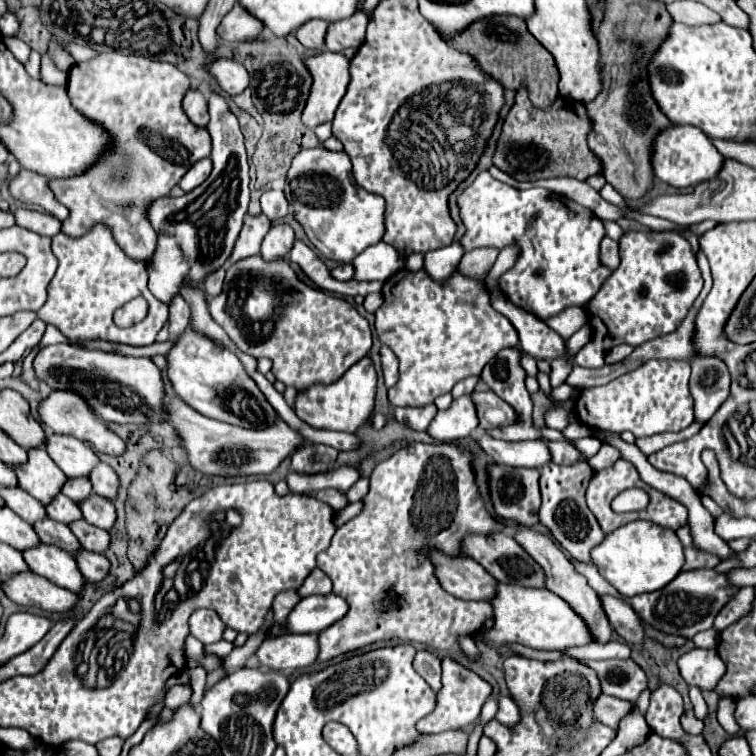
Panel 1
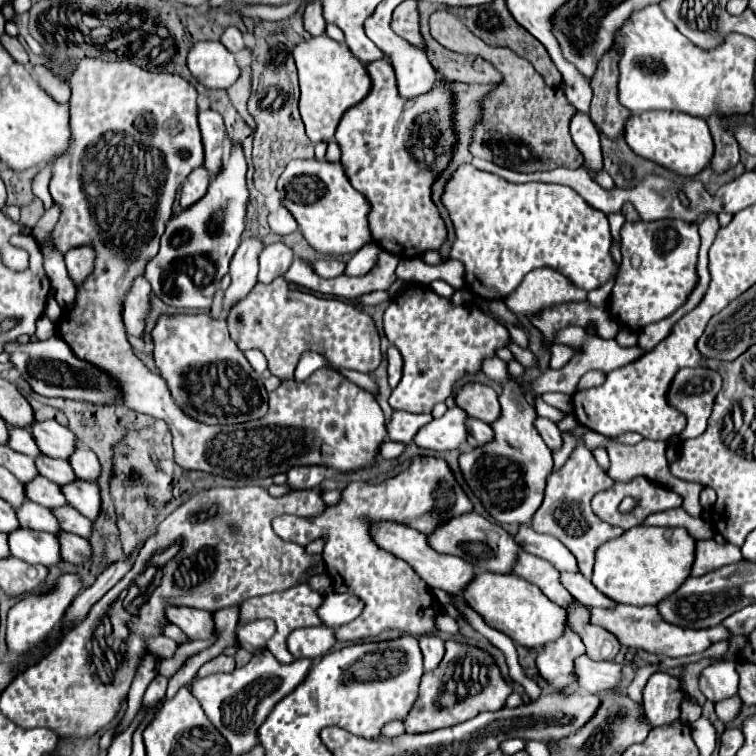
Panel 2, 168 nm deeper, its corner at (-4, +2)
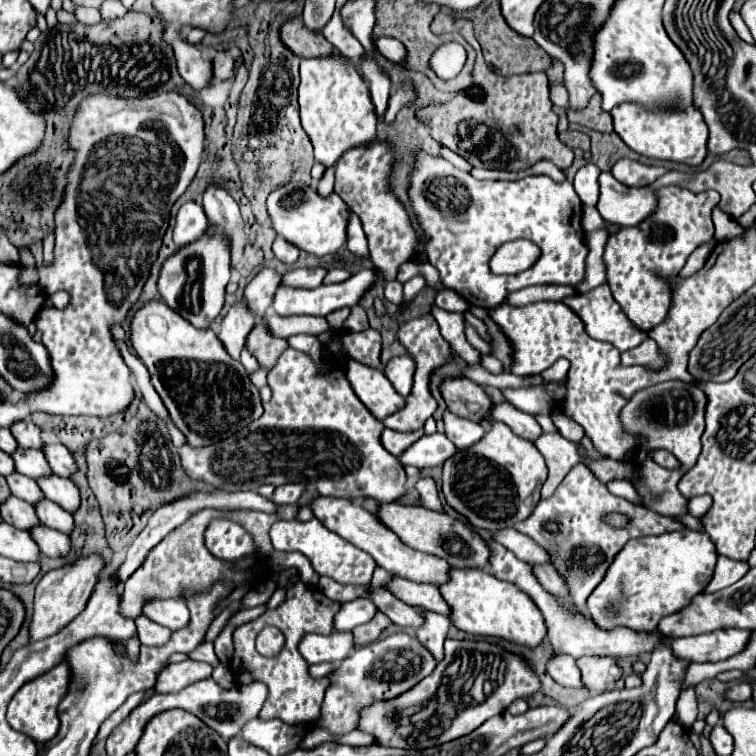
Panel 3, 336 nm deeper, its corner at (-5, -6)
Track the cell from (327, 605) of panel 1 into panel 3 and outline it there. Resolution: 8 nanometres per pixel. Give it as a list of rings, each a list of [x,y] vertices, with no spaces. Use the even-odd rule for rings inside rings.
[[[355,599],[355,601],[341,603],[339,611],[335,613],[333,629],[335,631],[351,631],[353,627],[371,621],[375,611],[377,611],[377,607],[369,599]]]

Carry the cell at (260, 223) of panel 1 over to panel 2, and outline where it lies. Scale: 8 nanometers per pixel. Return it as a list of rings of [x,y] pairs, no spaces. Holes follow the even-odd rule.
[[[246,237],[246,239],[242,239],[238,251],[234,253],[234,257],[230,261],[230,277],[232,277],[232,283],[226,289],[224,309],[222,309],[224,319],[226,319],[226,313],[230,311],[230,305],[236,305],[256,285],[258,255],[260,255],[262,249],[264,247],[262,247],[262,241],[260,239]]]

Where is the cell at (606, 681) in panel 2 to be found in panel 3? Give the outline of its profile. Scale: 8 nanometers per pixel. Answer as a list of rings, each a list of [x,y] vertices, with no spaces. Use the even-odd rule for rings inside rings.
[[[559,655],[559,657],[553,657],[549,663],[547,663],[547,673],[563,687],[573,687],[573,689],[583,689],[583,681],[581,681],[581,673],[579,673],[579,667],[575,663],[573,657],[567,657],[567,655]]]

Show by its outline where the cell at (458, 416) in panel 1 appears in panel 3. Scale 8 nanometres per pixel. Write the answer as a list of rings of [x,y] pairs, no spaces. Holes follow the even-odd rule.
[[[433,433],[433,435],[423,435],[419,441],[415,441],[401,457],[399,461],[403,465],[413,465],[417,469],[423,467],[435,467],[443,465],[447,459],[455,455],[457,447],[451,445],[445,433]]]

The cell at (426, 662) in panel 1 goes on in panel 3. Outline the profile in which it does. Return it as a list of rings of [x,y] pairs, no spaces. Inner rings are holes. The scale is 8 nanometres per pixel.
[[[425,613],[425,625],[419,627],[417,631],[417,639],[419,643],[435,657],[435,661],[439,663],[443,659],[443,641],[447,637],[447,629],[449,629],[451,621],[439,613]]]

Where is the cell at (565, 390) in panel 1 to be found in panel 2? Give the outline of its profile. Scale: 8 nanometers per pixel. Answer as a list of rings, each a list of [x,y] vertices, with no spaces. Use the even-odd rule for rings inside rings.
[[[544,393],[542,395],[542,399],[548,403],[548,405],[552,405],[552,407],[556,407],[556,409],[560,409],[562,413],[572,413],[572,397],[570,395],[564,395],[564,393]]]

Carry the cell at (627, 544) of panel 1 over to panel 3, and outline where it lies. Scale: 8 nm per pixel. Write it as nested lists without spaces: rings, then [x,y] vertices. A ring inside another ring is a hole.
[[[691,529],[629,541],[615,555],[599,587],[589,595],[589,615],[601,629],[625,625],[635,631],[655,631],[661,617],[683,609],[705,589],[715,561],[717,551],[709,535]]]

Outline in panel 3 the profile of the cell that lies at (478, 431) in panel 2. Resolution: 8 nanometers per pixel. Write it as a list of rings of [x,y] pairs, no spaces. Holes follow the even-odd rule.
[[[445,411],[445,433],[455,443],[457,449],[469,449],[485,435],[485,427],[473,421],[467,421],[463,417],[455,417],[451,411]]]

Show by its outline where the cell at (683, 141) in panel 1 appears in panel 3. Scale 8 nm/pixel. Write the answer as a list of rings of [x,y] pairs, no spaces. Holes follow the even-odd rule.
[[[619,105],[611,111],[615,133],[639,155],[663,161],[675,161],[689,167],[699,167],[707,155],[709,131],[703,121],[703,115],[697,107],[685,109],[683,113],[647,113],[639,105]]]

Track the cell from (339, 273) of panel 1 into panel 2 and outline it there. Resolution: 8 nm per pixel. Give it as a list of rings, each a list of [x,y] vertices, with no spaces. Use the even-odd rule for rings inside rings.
[[[324,259],[324,261],[310,261],[310,267],[320,277],[338,277],[344,273],[346,265],[344,261],[338,261],[338,259]]]

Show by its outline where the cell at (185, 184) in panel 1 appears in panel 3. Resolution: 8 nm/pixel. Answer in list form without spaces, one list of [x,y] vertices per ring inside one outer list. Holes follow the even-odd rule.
[[[187,201],[185,205],[181,205],[175,221],[175,231],[173,231],[177,249],[195,241],[195,237],[199,237],[199,233],[203,233],[207,225],[209,221],[203,211],[203,205],[199,205],[197,201]]]

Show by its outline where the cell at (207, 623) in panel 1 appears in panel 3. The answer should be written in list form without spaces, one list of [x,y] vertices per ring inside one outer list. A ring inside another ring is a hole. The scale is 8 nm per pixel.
[[[151,601],[151,605],[143,609],[143,615],[163,627],[169,627],[171,631],[189,625],[189,609],[185,601]]]

